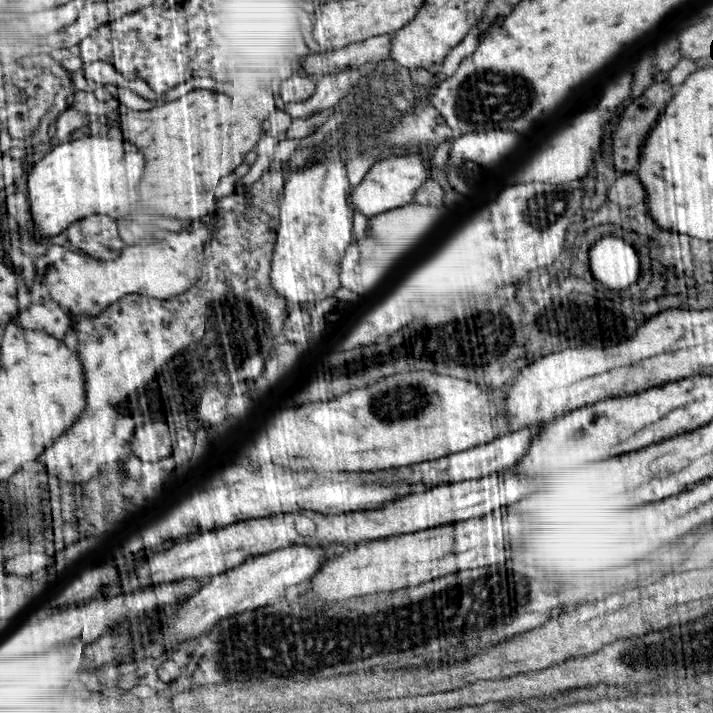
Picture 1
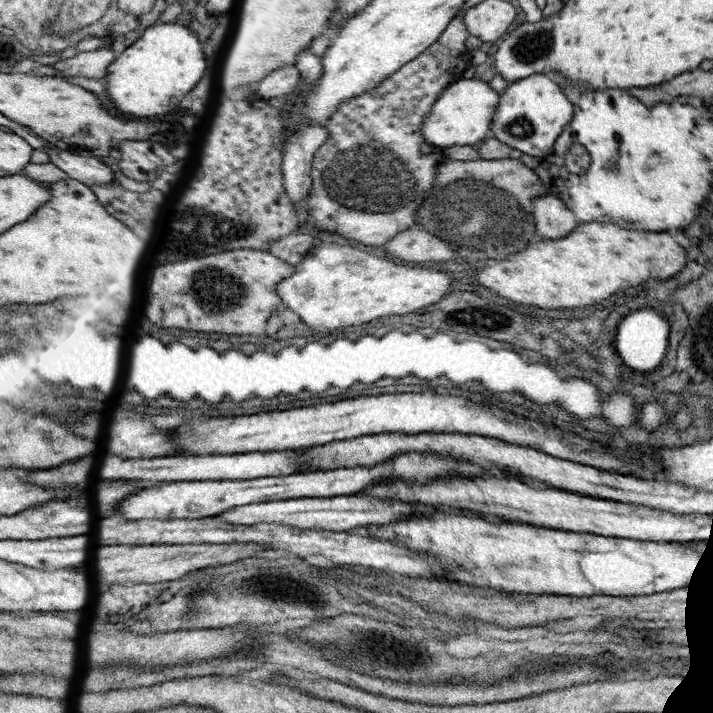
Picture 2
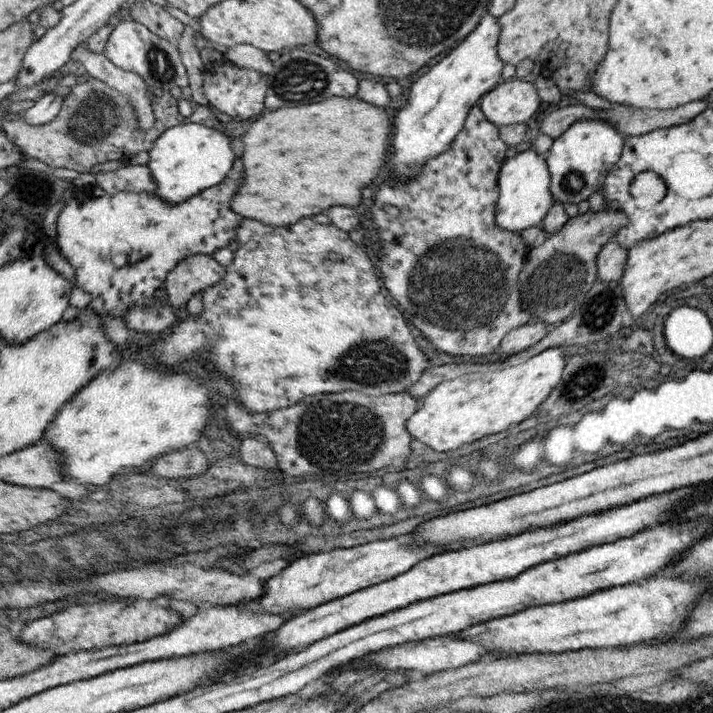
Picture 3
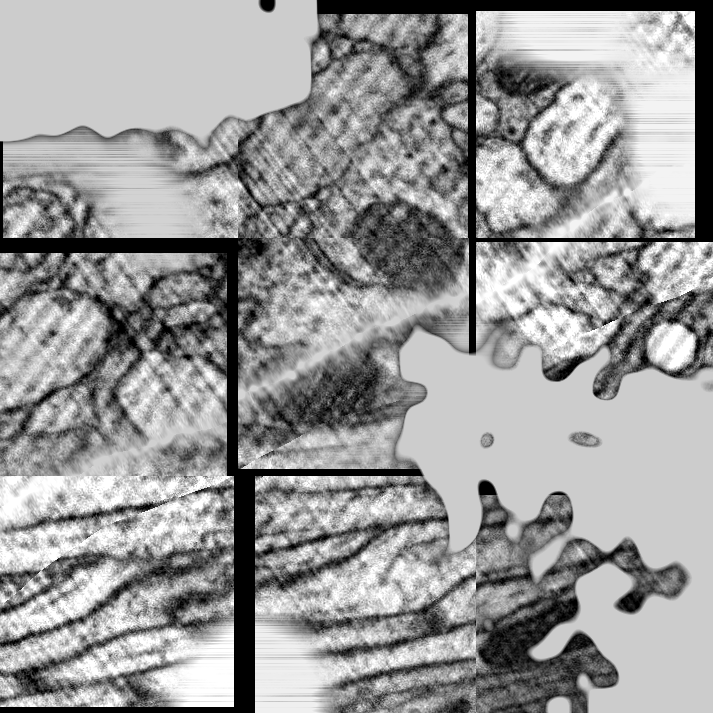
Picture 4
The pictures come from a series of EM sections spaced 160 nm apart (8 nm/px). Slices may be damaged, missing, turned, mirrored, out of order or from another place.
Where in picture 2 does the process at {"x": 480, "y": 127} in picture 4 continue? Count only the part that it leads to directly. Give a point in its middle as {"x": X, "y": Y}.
{"x": 489, "y": 20}

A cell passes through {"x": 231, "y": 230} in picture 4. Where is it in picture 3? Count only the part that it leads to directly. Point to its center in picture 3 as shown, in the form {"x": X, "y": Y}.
{"x": 157, "y": 236}

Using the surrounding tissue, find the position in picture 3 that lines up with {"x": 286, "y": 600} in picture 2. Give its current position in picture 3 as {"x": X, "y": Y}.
{"x": 476, "y": 712}

